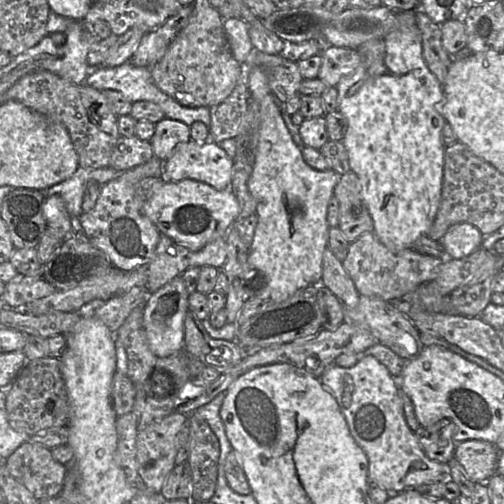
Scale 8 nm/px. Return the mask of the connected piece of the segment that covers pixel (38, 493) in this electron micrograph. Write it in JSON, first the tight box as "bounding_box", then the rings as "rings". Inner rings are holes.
{"bounding_box":[4,441,67,499],"rings":[[[27,441],[4,460],[11,476],[23,484],[37,499],[60,494],[67,466],[56,461],[51,449]]]}

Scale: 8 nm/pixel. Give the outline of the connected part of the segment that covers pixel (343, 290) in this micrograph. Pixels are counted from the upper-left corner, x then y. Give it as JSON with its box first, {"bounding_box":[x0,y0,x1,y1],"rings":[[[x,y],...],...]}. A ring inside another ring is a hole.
{"bounding_box":[321,247,360,308],"rings":[[[329,247],[323,253],[321,284],[328,288],[344,306],[353,308],[358,305],[360,294],[343,267],[342,261],[336,258]]]}

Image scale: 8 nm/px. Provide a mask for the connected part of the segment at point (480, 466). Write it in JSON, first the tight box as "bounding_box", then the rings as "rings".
{"bounding_box":[454,439,500,483],"rings":[[[470,439],[456,444],[454,458],[463,467],[470,480],[475,483],[486,483],[497,473],[500,451],[494,443]]]}

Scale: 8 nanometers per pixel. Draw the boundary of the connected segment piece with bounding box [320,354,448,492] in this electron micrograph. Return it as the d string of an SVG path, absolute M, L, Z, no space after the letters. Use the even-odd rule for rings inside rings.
M362 354L351 367L331 363L322 373L320 381L336 399L351 435L367 455L369 482L376 483L387 492L402 492L422 484L445 482L448 479L447 465L429 459L420 447L415 432L407 425L397 379L374 356Z

